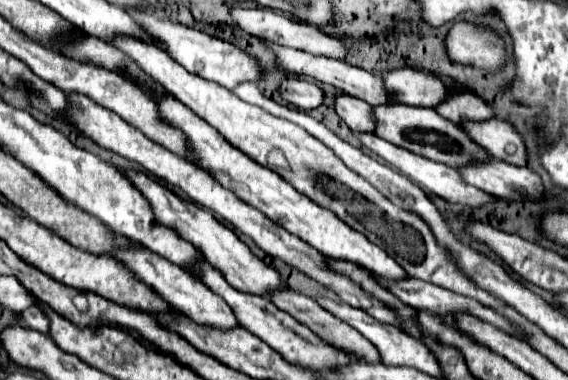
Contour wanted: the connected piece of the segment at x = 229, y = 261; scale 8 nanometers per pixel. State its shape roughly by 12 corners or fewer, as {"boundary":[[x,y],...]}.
{"boundary":[[143,173],[125,175],[157,219],[237,291],[285,287],[231,229]]}

